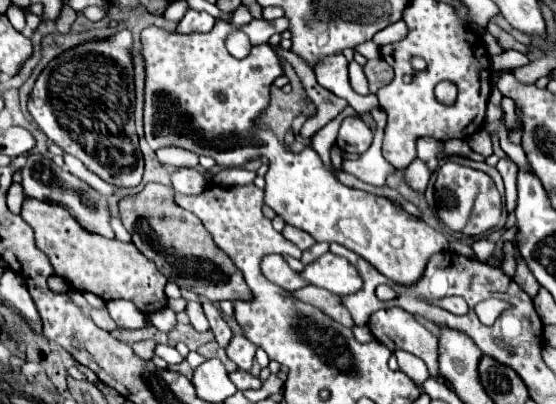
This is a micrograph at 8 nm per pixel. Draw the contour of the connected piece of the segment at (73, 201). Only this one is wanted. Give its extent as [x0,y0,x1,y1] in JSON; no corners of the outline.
[22,154,114,238]

